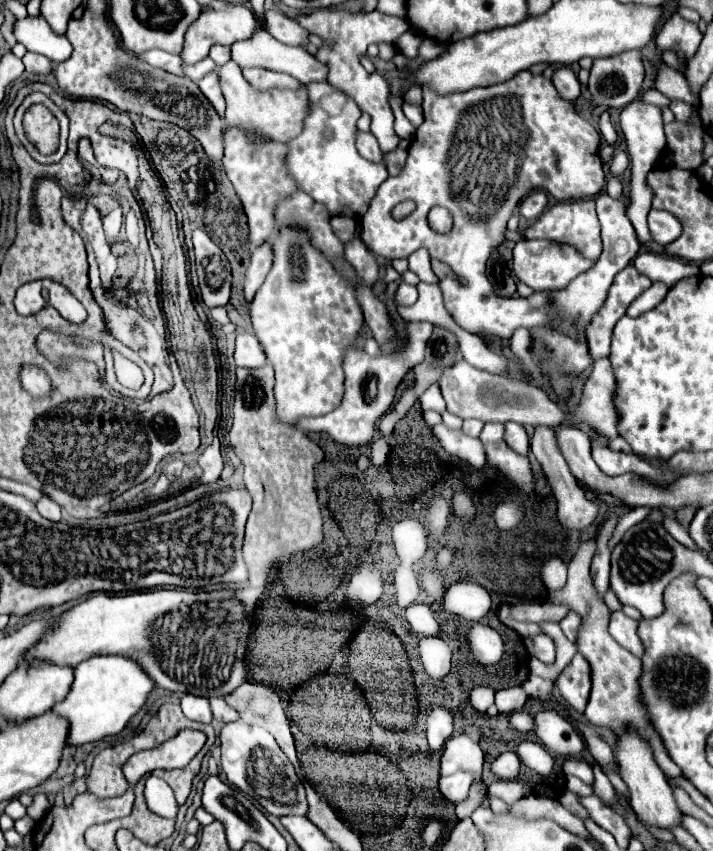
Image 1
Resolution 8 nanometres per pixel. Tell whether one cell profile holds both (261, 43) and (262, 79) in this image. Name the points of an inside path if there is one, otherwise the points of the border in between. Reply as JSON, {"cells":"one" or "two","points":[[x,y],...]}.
{"cells":"two","points":[[241,69],[258,67],[265,68],[271,71],[283,72],[292,76],[292,78],[299,80],[301,84]]}

